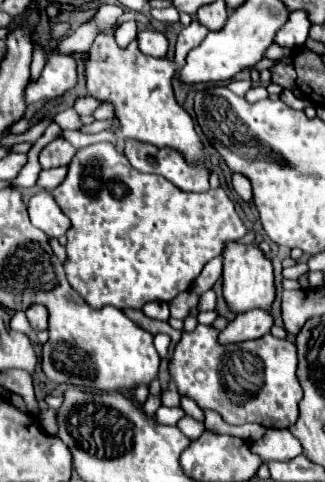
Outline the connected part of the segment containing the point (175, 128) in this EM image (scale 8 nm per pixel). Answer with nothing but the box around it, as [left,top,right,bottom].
[41,20,208,164]

